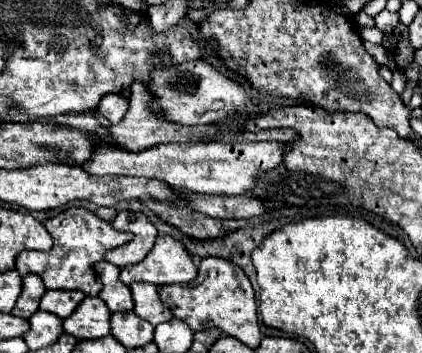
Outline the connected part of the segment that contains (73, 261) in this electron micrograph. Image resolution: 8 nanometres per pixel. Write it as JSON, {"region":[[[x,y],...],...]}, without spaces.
{"region":[[[69,208],[45,222],[45,228],[53,236],[53,248],[49,252],[25,250],[17,256],[17,272],[21,276],[33,272],[43,278],[47,290],[81,290],[85,296],[97,296],[101,292],[99,276],[95,276],[95,264],[103,260],[105,252],[131,240],[131,232],[119,232],[109,222],[97,218],[87,208]]]}

